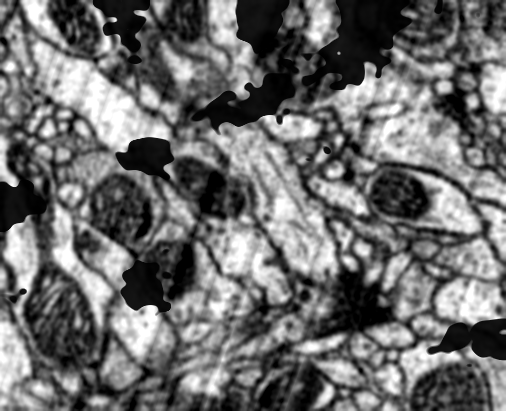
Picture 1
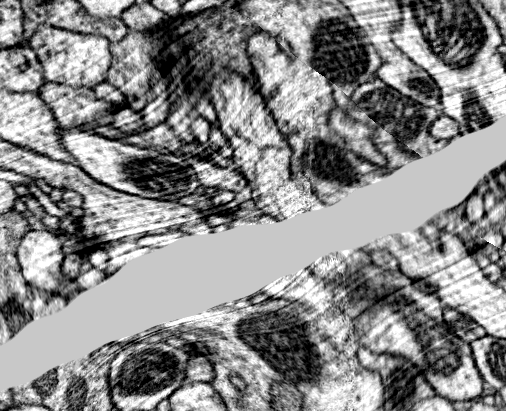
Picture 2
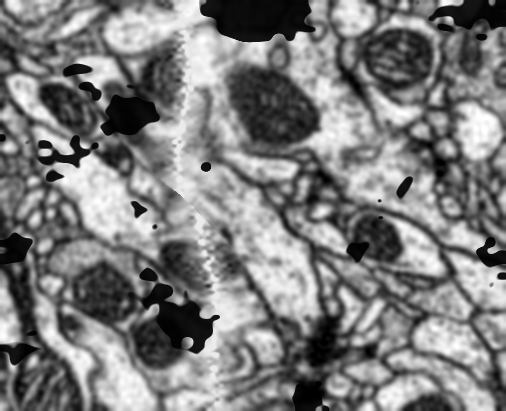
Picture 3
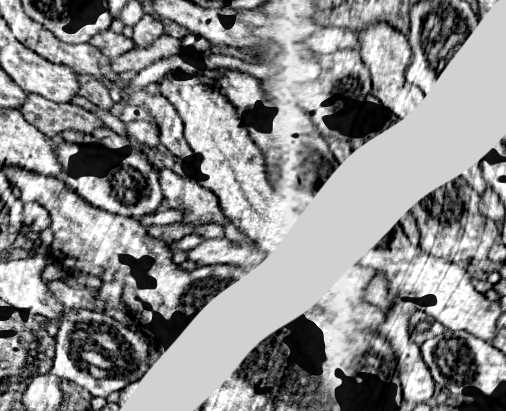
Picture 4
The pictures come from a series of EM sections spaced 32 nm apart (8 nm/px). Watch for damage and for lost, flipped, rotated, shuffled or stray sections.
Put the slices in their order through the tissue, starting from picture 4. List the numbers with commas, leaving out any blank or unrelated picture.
4, 3, 1, 2

